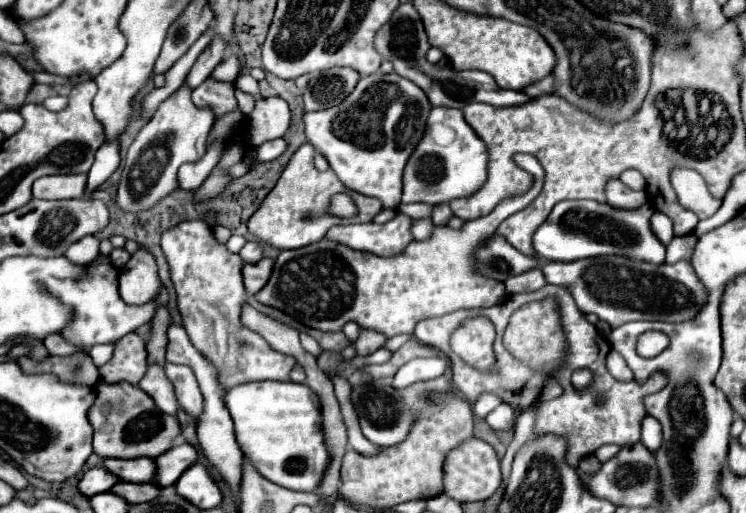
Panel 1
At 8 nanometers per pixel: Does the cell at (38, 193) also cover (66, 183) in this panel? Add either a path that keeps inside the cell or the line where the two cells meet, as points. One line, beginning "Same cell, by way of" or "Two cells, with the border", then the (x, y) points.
Same cell, by way of (39, 194)

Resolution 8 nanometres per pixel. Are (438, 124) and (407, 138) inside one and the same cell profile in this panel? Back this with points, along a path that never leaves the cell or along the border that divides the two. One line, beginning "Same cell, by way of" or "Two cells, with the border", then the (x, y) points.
Two cells, with the border (402, 204), (403, 173), (407, 166), (408, 158), (411, 158), (416, 146), (425, 134), (432, 107)

